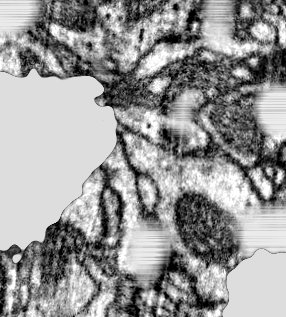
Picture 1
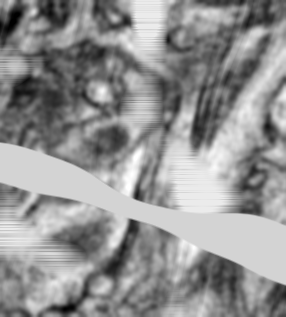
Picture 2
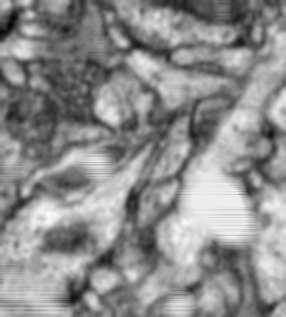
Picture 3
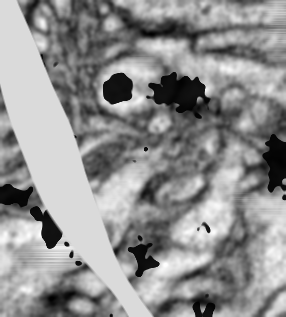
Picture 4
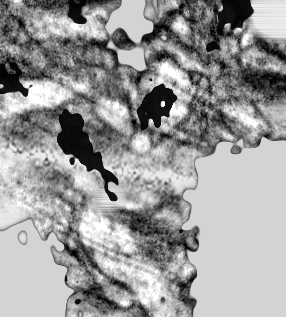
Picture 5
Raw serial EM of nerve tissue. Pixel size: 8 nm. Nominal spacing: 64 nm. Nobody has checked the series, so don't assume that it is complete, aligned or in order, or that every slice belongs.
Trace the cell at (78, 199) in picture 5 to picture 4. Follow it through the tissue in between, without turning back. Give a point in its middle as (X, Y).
(251, 180)

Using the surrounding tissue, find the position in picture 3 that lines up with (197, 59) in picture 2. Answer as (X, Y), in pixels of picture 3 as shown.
(193, 75)

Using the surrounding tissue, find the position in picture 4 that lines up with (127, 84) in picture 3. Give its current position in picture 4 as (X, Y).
(133, 73)

